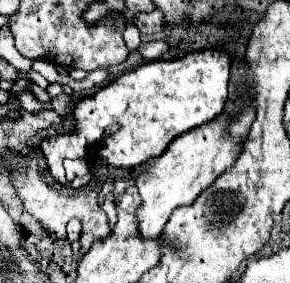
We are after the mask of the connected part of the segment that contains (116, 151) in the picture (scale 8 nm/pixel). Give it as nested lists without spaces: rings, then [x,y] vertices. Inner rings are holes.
[[[213,47],[187,53],[179,59],[151,61],[117,77],[93,97],[87,97],[75,105],[73,117],[77,121],[77,133],[43,141],[41,149],[49,163],[51,175],[65,187],[79,189],[87,185],[91,175],[67,181],[63,161],[87,159],[91,153],[91,143],[95,143],[97,159],[113,167],[137,167],[147,159],[159,157],[175,137],[205,125],[223,113],[231,63],[233,59],[227,51]],[[113,123],[119,123],[121,131],[111,139],[105,139],[103,131]]]

